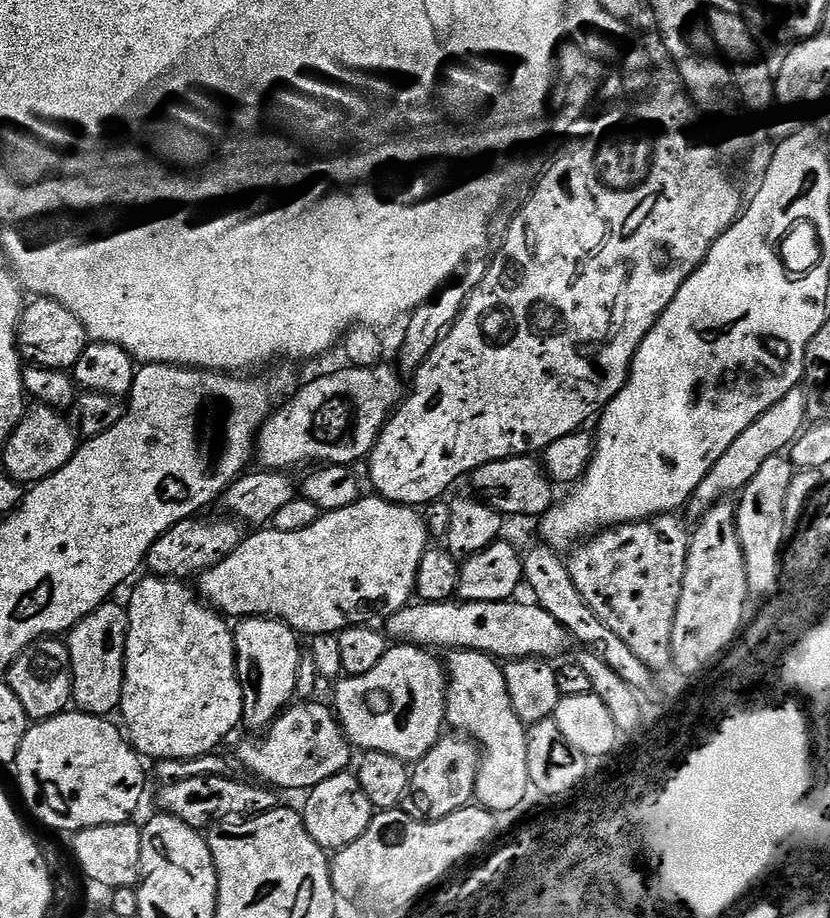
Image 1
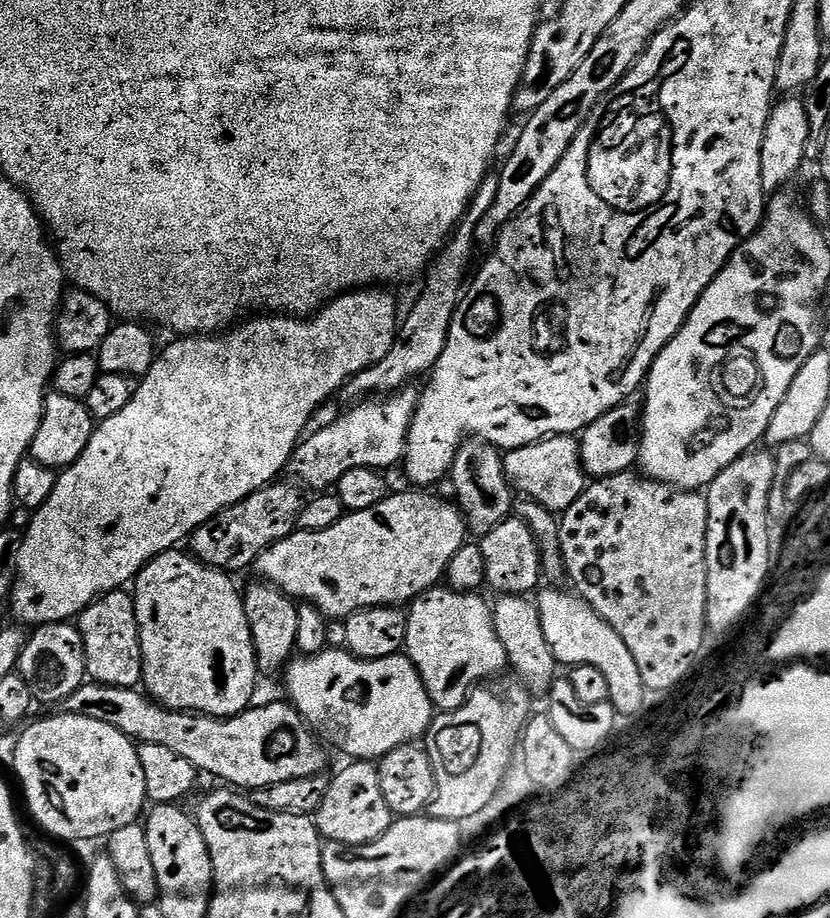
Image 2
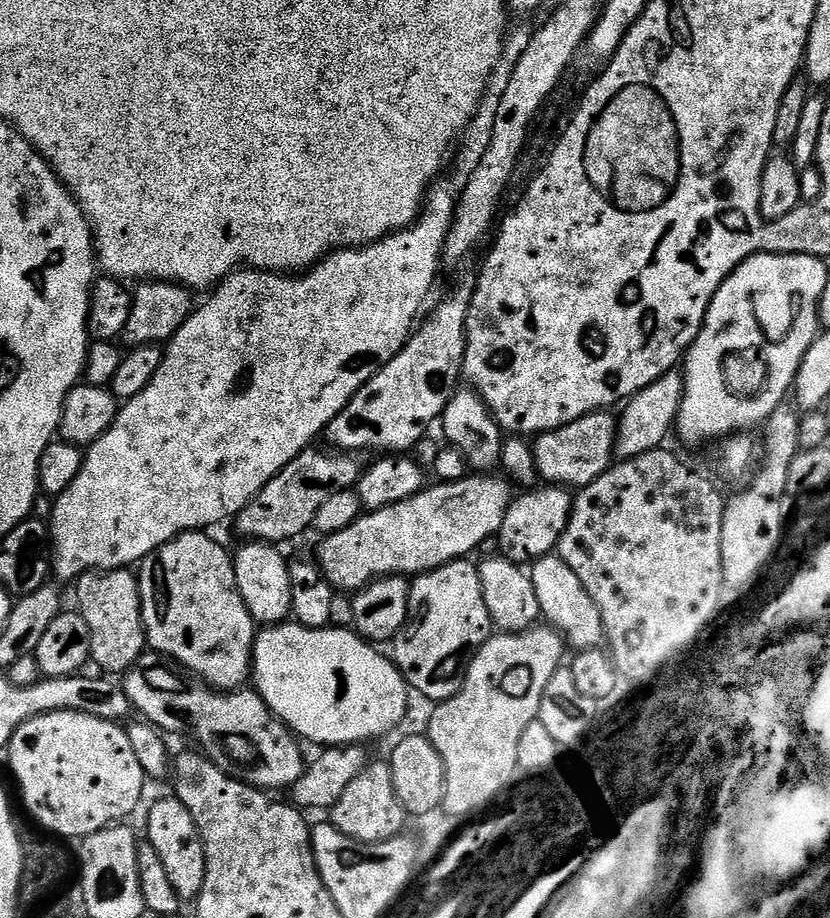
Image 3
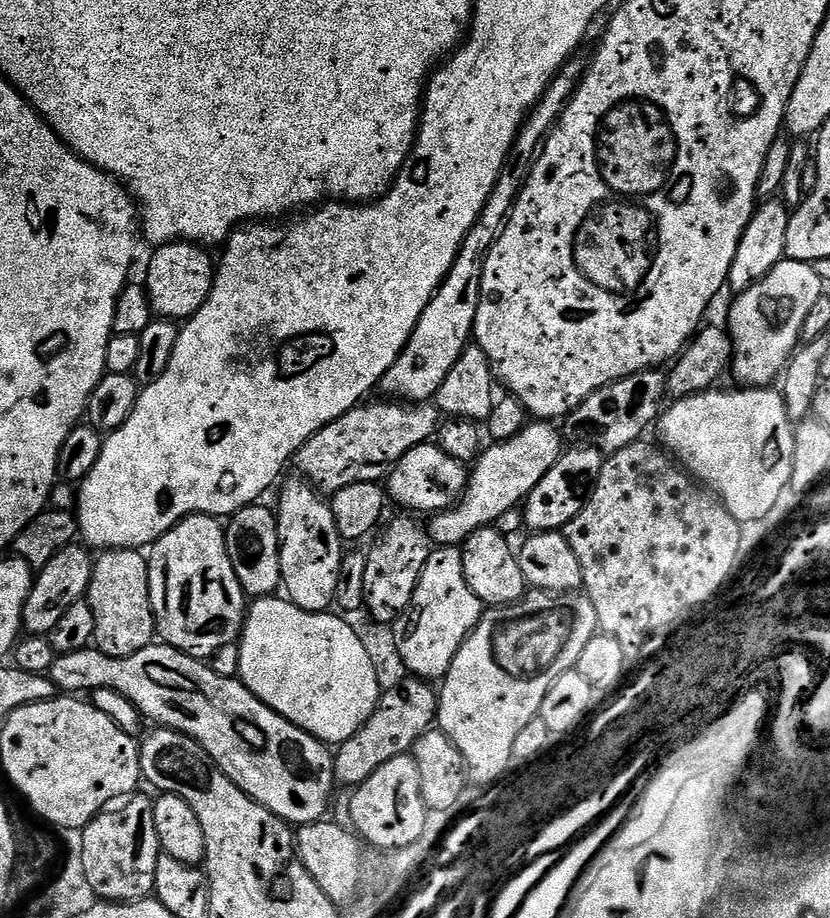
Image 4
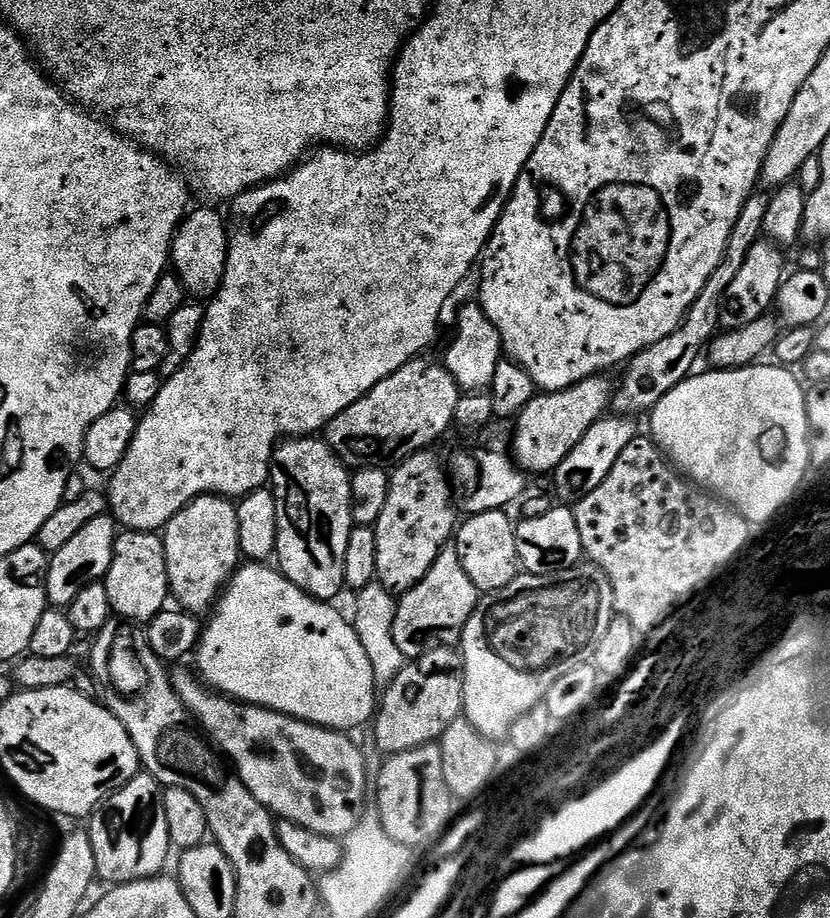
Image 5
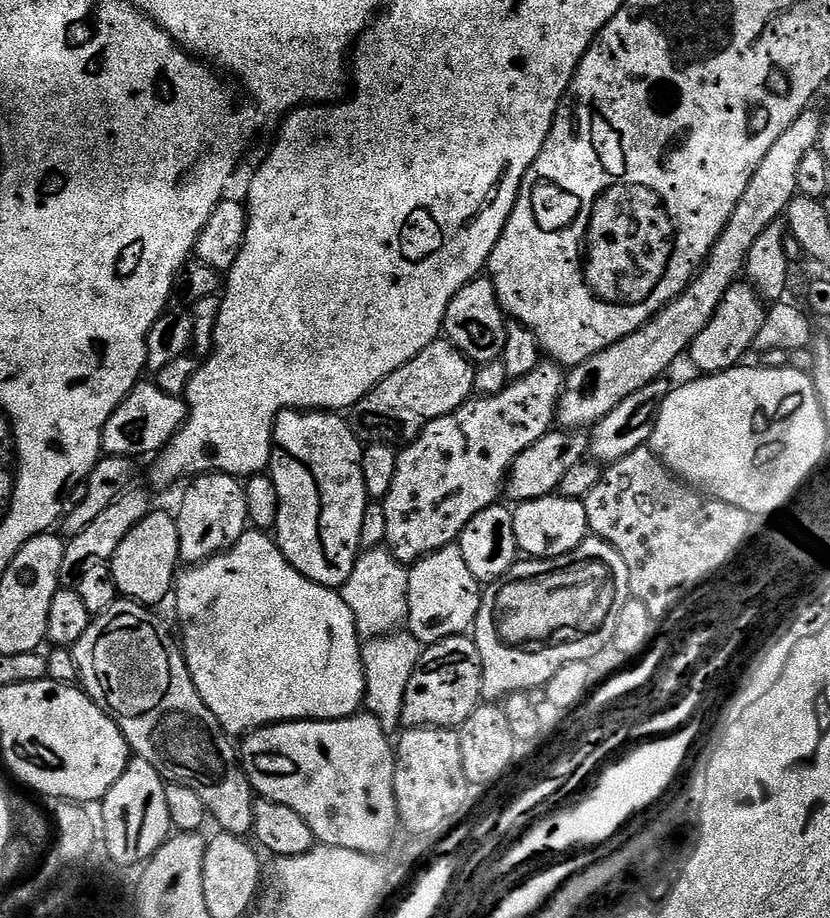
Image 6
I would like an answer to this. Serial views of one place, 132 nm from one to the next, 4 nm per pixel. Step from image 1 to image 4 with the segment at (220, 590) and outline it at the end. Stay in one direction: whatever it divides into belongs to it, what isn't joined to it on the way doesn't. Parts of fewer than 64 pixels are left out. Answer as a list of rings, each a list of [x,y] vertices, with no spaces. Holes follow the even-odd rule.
[[[528,422],[516,437],[485,447],[470,468],[468,490],[459,504],[431,517],[428,535],[440,546],[460,546],[483,528],[491,528],[511,508],[520,508],[561,458],[560,432],[552,422]]]

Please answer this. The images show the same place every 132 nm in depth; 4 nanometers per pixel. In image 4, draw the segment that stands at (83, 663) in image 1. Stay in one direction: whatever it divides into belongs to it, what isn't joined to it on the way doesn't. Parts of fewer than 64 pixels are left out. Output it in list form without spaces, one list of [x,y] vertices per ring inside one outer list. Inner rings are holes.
[[[109,548],[95,557],[92,577],[86,597],[96,623],[95,647],[108,656],[126,658],[138,654],[138,650],[148,647],[157,639],[156,619],[150,606],[150,582],[148,581],[148,557],[143,551],[134,548]]]

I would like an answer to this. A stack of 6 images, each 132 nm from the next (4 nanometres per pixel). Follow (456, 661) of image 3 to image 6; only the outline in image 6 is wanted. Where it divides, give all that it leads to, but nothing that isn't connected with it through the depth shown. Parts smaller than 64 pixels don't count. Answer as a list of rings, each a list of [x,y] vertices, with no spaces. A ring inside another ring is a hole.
[[[459,543],[447,544],[411,565],[408,573],[407,631],[421,646],[431,646],[451,636],[471,633],[478,618],[481,595],[481,581],[470,574],[470,566],[466,566],[466,558],[462,558]]]

